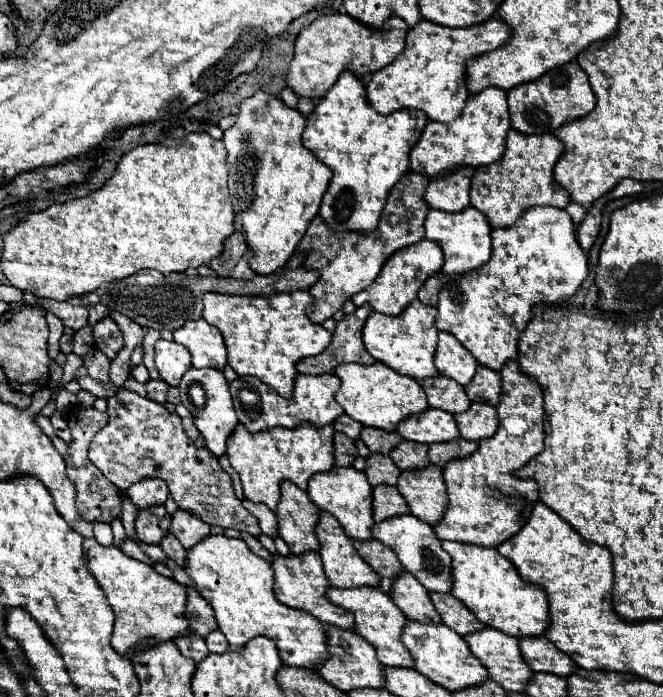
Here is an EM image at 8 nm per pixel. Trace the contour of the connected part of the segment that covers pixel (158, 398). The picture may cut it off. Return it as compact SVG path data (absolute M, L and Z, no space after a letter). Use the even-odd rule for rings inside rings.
M149 379L145 387L147 387L147 397L149 397L151 401L161 403L161 405L165 403L167 389L169 389L169 387L167 387L167 385L163 385L163 381L161 381L161 379L155 379L155 381L153 381L153 379Z

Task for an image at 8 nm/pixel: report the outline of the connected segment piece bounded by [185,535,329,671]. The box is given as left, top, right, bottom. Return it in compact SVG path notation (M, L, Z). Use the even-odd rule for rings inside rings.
M211 535L187 551L187 575L195 581L197 593L213 607L219 631L227 637L231 651L241 651L249 639L263 635L275 639L279 657L287 667L303 667L319 671L329 659L327 633L305 611L295 611L275 597L273 569L257 557L243 539Z

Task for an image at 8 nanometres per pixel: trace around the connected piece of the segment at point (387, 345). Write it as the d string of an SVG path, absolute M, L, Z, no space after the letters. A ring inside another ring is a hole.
M413 299L403 309L403 313L399 313L395 317L371 313L363 327L365 349L375 361L391 367L393 371L397 371L401 375L409 375L415 381L421 381L427 377L437 377L439 371L434 365L434 355L438 334L441 331L435 329L435 317L437 317L437 309L423 305L419 299Z

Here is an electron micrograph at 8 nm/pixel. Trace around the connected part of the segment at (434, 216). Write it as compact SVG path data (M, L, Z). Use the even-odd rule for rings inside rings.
M467 207L461 213L431 209L425 219L425 239L439 243L445 255L445 263L441 267L443 273L467 273L485 265L491 257L491 227L487 217L481 211L475 211L475 207Z

